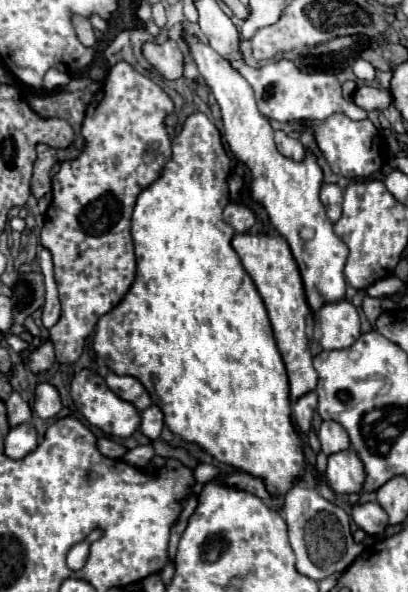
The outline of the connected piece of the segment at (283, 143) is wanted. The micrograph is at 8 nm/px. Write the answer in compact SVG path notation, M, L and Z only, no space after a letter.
M275 131L275 143L277 143L279 153L283 153L285 157L291 157L291 159L295 159L295 161L301 161L303 155L305 155L305 149L303 149L301 141L289 137L289 135L283 133L283 131Z

